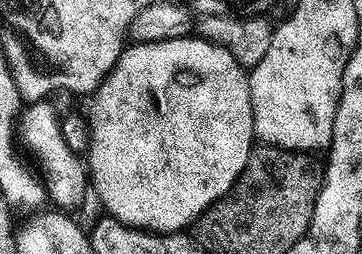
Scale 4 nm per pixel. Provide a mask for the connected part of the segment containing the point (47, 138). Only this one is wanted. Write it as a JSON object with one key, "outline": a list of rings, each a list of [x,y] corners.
{"outline":[[[47,100],[27,104],[24,113],[21,112],[18,121],[18,135],[25,145],[36,155],[39,163],[46,169],[42,175],[46,183],[45,194],[54,201],[53,206],[58,209],[66,209],[66,206],[74,207],[83,201],[86,191],[88,195],[88,173],[83,160],[72,151],[65,135],[60,129],[53,109]]]}

